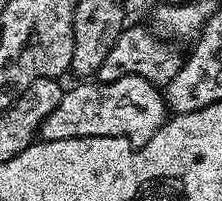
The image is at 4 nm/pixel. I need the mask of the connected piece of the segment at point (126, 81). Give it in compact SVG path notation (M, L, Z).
M125 76L110 83L81 81L78 87L64 92L55 113L43 121L39 135L42 140L63 141L79 137L121 137L134 147L143 146L155 135L167 118L166 100L162 90L141 76Z

